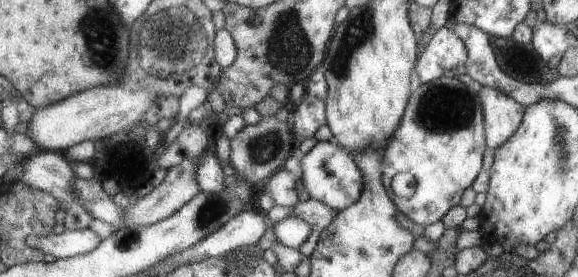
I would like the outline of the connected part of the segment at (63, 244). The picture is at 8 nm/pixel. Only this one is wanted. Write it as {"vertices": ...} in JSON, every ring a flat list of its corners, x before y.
{"vertices":[[90,229,66,230,58,235,31,235,26,240,30,247,41,249,45,254,52,254,57,259,85,254,102,242,99,234]]}

